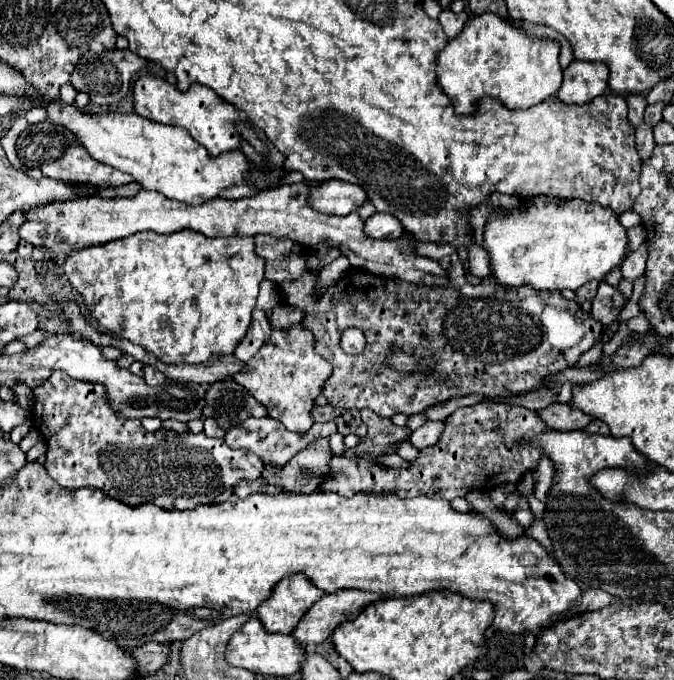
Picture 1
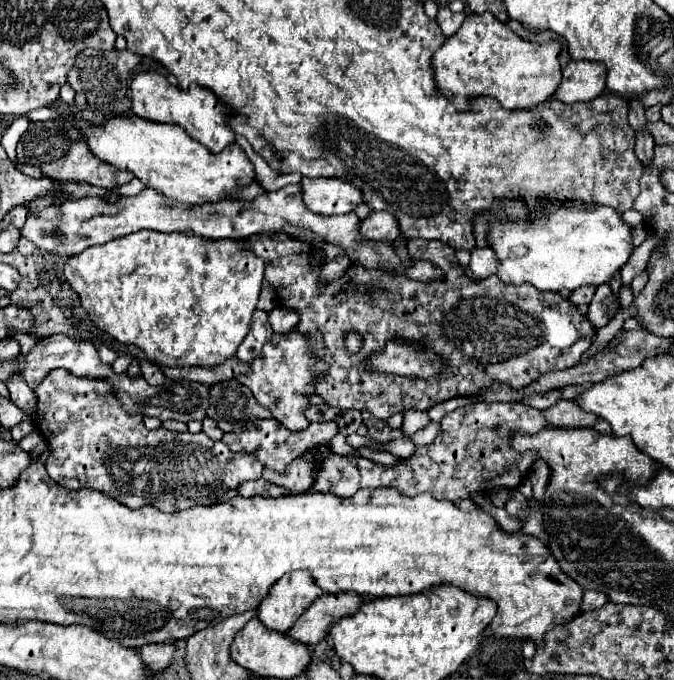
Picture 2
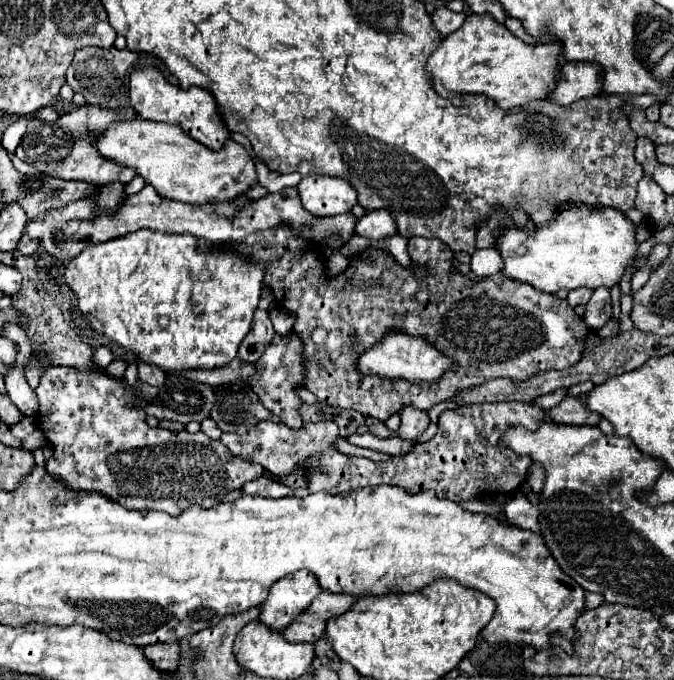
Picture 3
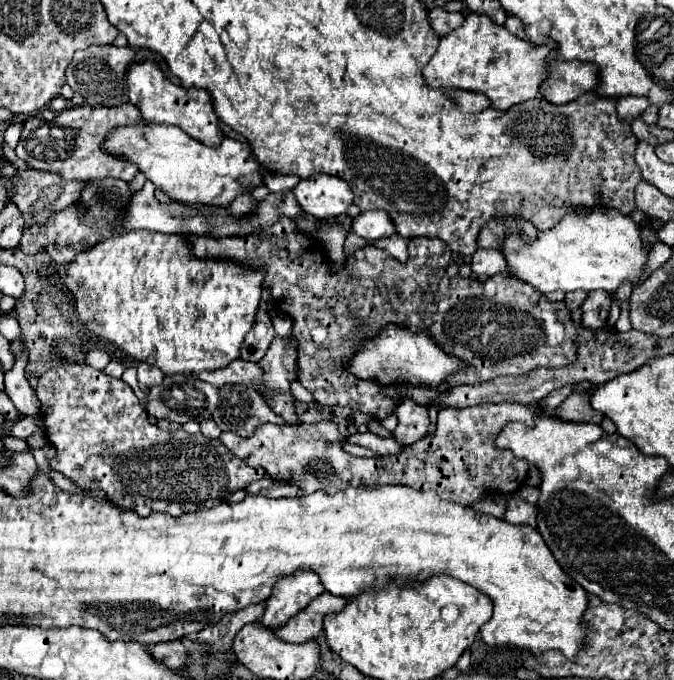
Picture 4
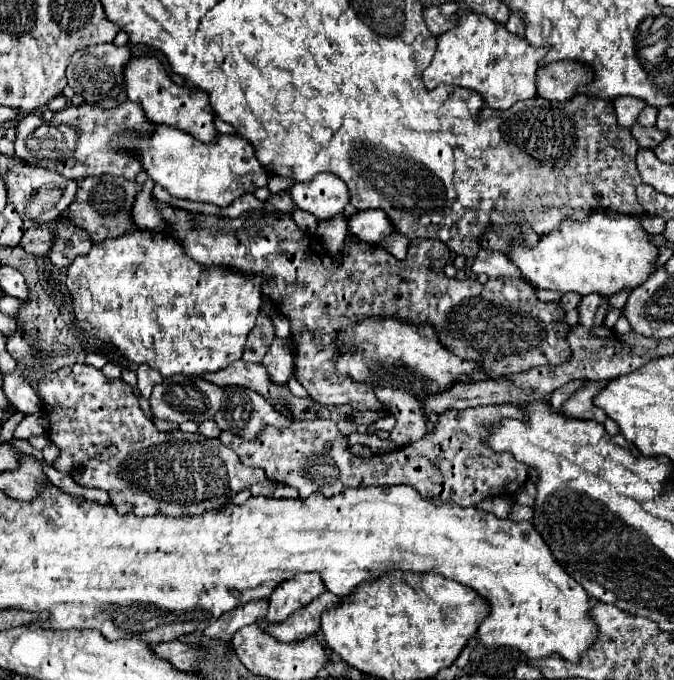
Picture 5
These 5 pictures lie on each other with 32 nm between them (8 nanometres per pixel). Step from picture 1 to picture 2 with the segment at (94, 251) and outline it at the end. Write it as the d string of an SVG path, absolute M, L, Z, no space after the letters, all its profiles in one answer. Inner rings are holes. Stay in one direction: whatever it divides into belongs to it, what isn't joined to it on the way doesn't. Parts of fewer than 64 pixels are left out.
M140 230L132 236L124 236L120 240L110 240L108 244L102 244L102 246L90 246L90 248L82 250L80 254L70 256L66 260L64 274L66 274L66 280L70 282L70 286L80 294L82 306L88 312L90 320L98 326L98 330L108 334L112 340L116 340L120 344L136 344L138 348L142 348L146 352L148 360L154 360L164 366L202 366L202 364L212 366L212 364L220 364L220 362L228 360L232 354L236 354L240 340L244 340L244 332L248 332L252 312L256 310L260 284L264 280L264 260L252 252L248 240L236 240L236 238L206 240L206 238L200 238L198 234L192 234L192 232L160 234L160 232Z

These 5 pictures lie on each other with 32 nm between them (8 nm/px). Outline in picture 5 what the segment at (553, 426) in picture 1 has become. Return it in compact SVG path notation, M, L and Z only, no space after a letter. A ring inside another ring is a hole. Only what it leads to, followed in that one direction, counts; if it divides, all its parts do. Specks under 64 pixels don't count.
M588 384L584 388L580 388L578 392L574 392L560 408L560 412L566 418L578 418L578 420L594 420L598 424L602 424L606 420L606 412L600 412L600 408L596 408L592 404L592 398L596 396L598 390L602 390L604 384Z

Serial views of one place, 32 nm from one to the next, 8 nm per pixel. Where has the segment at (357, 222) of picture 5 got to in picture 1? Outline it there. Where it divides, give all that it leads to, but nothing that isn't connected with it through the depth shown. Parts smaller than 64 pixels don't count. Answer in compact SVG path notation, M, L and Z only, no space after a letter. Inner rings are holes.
M376 212L372 218L366 220L366 236L372 236L376 240L396 240L404 234L404 228L396 216L386 212Z

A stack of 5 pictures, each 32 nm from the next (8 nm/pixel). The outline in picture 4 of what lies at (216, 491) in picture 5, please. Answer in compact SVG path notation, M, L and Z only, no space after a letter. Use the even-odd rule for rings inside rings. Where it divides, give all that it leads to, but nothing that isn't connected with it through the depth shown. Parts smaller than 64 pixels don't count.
M72 364L72 366L56 366L56 368L50 368L48 372L44 372L40 376L40 382L38 382L38 388L36 388L36 396L40 400L40 416L44 418L44 434L48 438L48 442L56 448L56 456L48 462L52 470L64 474L68 480L72 480L78 488L82 490L102 490L106 492L108 500L118 504L120 508L124 510L134 510L138 512L140 516L148 516L150 512L166 512L170 516L180 516L188 510L196 510L196 508L212 508L220 502L224 502L224 498L236 490L242 490L246 488L248 482L254 482L254 480L260 480L264 478L264 468L252 468L248 466L246 462L242 462L238 456L234 456L220 440L212 440L212 438L206 438L204 434L188 434L184 430L160 430L158 426L152 426L148 422L148 416L146 416L146 410L140 406L136 394L132 392L132 388L124 382L124 380L116 380L116 378L110 378L106 376L102 370L96 370L92 366L80 366L80 364Z

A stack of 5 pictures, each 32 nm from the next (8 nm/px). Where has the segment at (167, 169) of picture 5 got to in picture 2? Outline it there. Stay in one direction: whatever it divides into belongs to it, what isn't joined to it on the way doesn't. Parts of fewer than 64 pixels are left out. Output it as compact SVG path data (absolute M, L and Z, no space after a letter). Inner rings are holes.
M118 114L100 124L88 120L74 120L72 126L80 130L90 152L118 170L132 172L146 188L152 188L172 200L184 204L204 204L224 198L228 192L254 182L254 166L240 146L212 156L202 144L196 144L180 126L156 124L140 120L136 114Z

